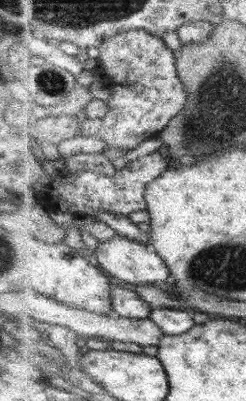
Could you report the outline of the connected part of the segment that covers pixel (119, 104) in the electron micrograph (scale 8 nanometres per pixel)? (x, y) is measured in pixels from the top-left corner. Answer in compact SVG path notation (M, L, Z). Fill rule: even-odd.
M131 29L119 35L110 37L99 47L100 56L97 72L104 74L102 81L108 85L111 97L106 101L109 105L109 113L101 119L86 118L81 122L80 135L83 137L100 137L106 142L106 147L117 147L129 151L141 145L143 141L157 137L170 124L170 121L185 107L187 92L183 82L178 76L175 52L166 44L161 37L155 37L143 29Z

